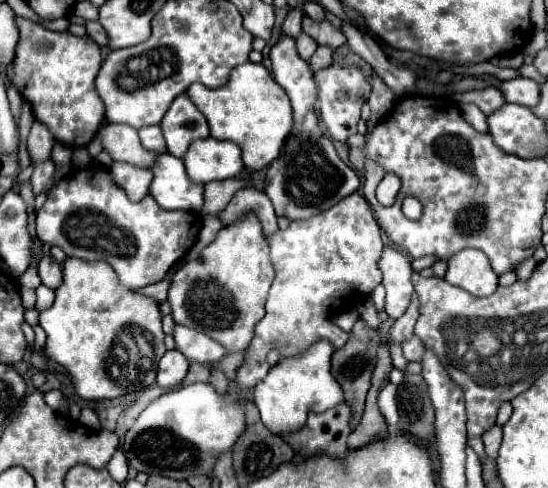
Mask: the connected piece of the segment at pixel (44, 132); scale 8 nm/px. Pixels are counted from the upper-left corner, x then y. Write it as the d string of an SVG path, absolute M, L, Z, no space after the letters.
M34 121L32 125L32 131L30 131L30 137L27 139L27 150L30 153L31 164L28 168L21 171L21 180L26 182L30 180L34 169L34 163L44 161L50 157L50 149L52 149L52 133L48 133L48 127L44 127L44 123L40 121Z

